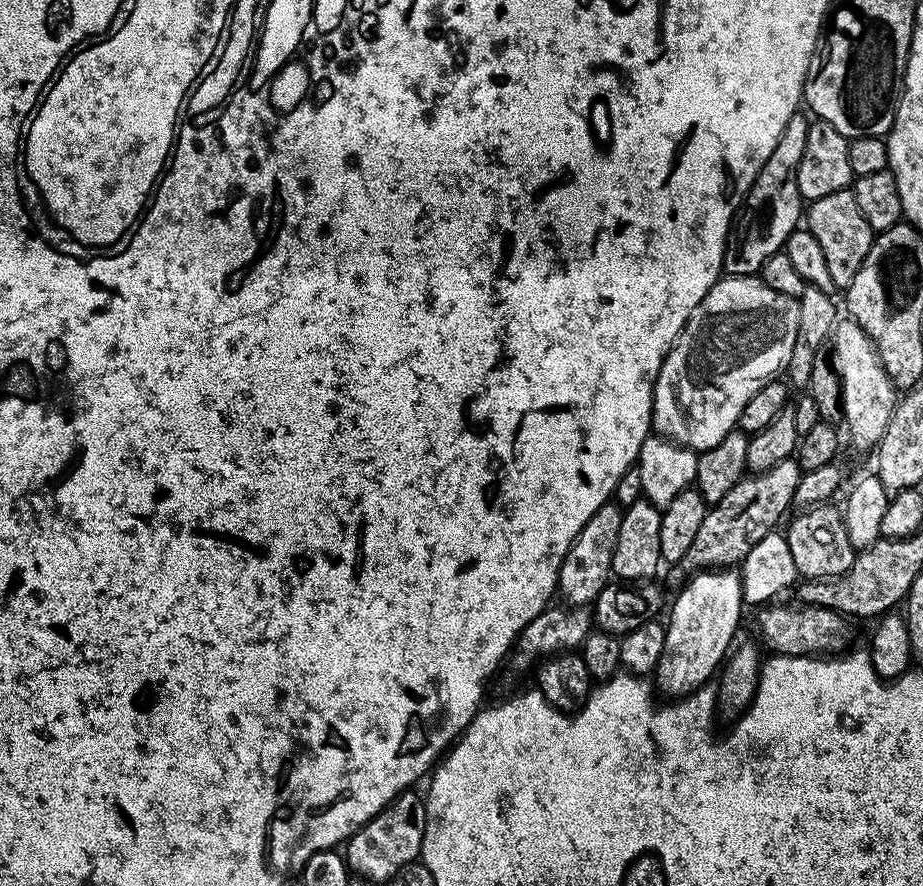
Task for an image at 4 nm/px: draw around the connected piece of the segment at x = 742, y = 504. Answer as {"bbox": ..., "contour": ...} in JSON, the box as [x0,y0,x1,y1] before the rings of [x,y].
{"bbox":[679,458,801,574],"contour":[[[796,458],[778,462],[778,466],[767,468],[765,472],[745,474],[722,502],[709,507],[690,551],[680,560],[679,571],[695,574],[701,570],[728,570],[739,565],[746,554],[754,550],[754,545],[766,538],[766,534],[777,531],[779,524],[776,523],[789,515],[801,475],[800,462]]]}

